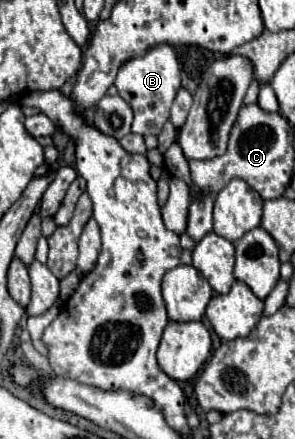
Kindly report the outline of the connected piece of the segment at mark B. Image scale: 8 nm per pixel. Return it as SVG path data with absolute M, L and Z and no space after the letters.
M158 45L150 49L144 57L136 57L122 65L116 77L118 93L134 109L132 133L138 135L160 135L164 123L170 119L170 107L176 99L181 85L181 67L178 57L170 45Z

